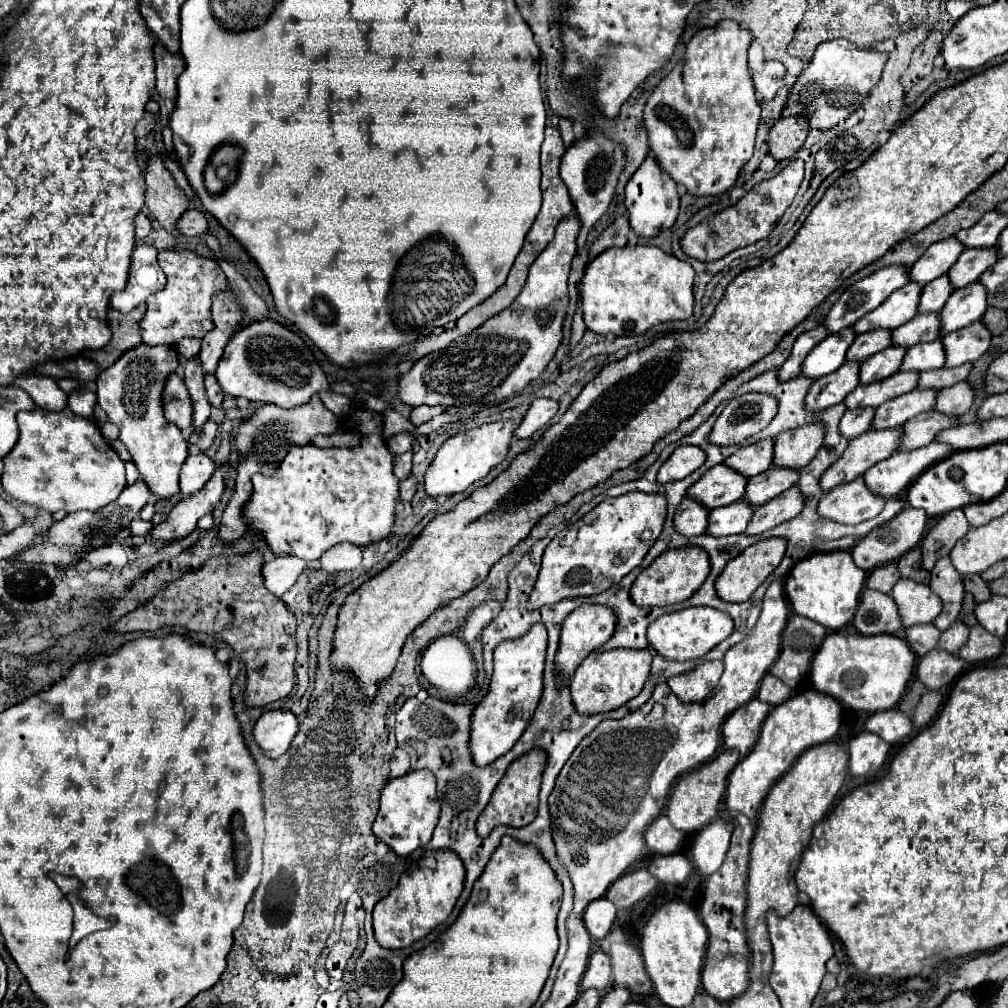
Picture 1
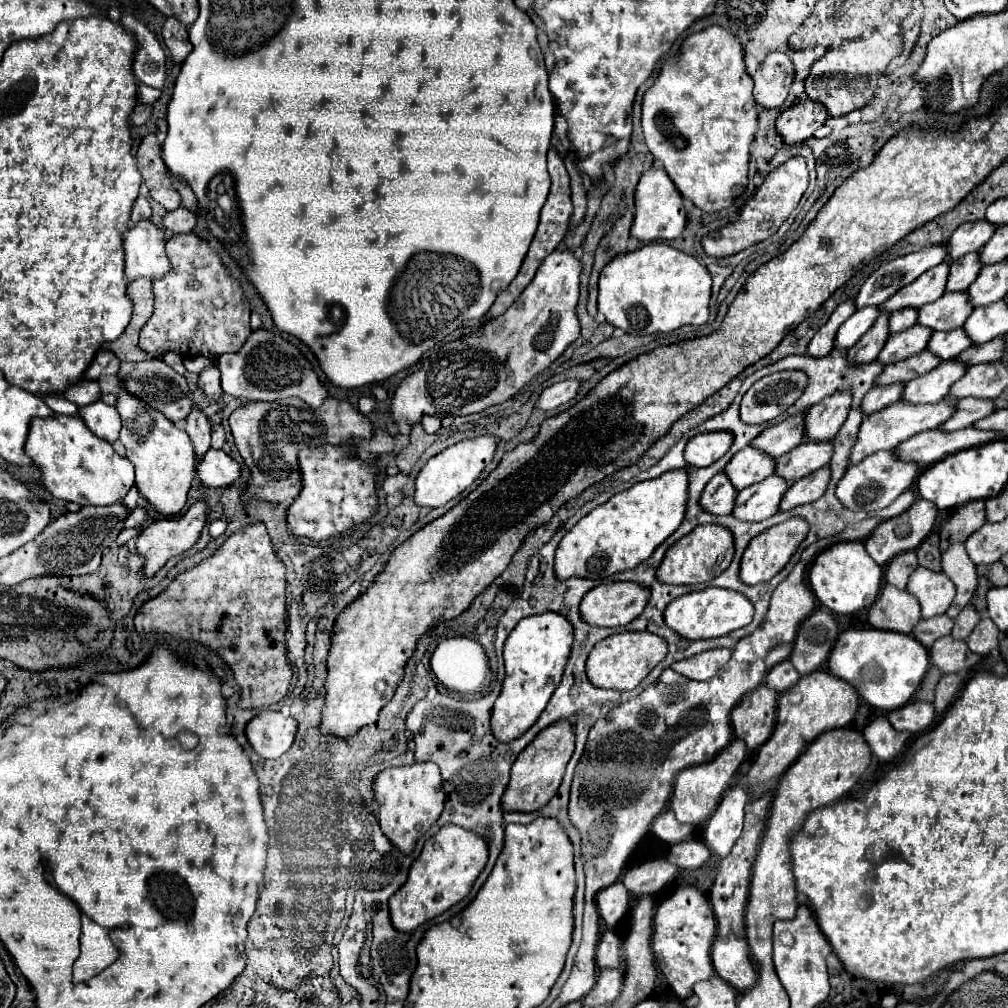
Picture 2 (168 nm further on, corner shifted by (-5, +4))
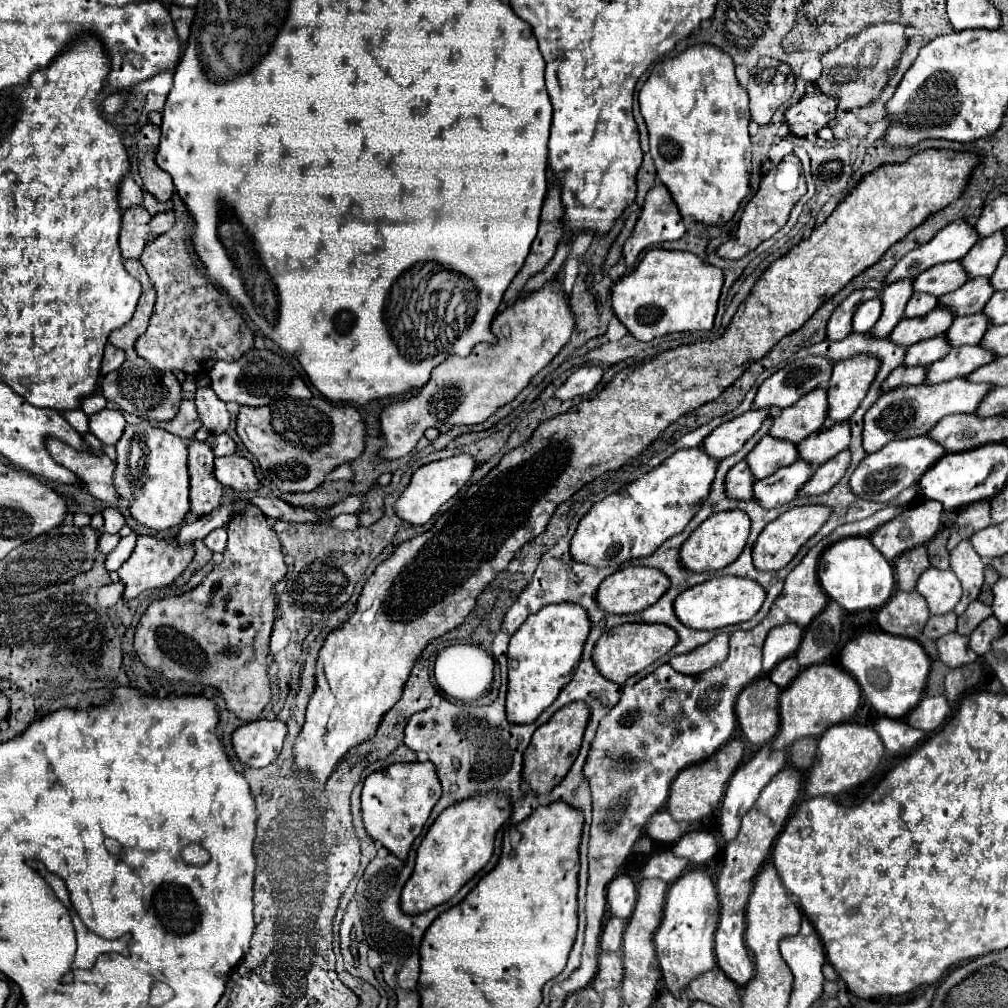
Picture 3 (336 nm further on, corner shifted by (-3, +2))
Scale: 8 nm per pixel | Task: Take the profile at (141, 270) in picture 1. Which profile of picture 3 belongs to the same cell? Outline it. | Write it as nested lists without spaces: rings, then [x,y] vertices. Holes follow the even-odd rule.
[[[131,208],[123,212],[123,224],[121,224],[121,236],[119,236],[119,246],[121,254],[125,260],[139,260],[151,230],[149,230],[149,212],[145,208]]]

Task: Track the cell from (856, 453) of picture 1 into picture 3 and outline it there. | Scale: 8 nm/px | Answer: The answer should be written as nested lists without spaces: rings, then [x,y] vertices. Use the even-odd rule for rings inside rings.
[[[955,378],[941,382],[937,386],[901,386],[883,396],[867,410],[863,420],[863,448],[867,454],[881,450],[891,440],[903,440],[927,434],[943,416],[951,414],[971,414],[979,402],[985,398],[991,386],[973,384],[965,378]]]

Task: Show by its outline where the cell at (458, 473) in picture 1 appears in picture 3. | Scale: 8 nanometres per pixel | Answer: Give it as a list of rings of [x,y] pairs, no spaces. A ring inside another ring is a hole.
[[[457,454],[451,458],[443,458],[437,462],[429,462],[425,466],[421,466],[419,470],[415,470],[409,486],[405,488],[405,492],[401,494],[401,498],[395,504],[395,512],[401,520],[413,524],[413,526],[421,526],[425,524],[433,514],[437,514],[437,510],[451,498],[455,496],[471,478],[471,474],[477,468],[477,458],[473,454]]]

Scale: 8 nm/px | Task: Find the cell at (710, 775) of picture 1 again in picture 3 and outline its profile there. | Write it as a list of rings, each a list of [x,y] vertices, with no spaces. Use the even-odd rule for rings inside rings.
[[[731,740],[725,746],[721,746],[705,762],[699,762],[699,764],[693,764],[693,766],[681,770],[681,774],[671,784],[669,800],[667,800],[667,812],[677,822],[697,822],[697,820],[709,816],[711,812],[715,812],[721,798],[723,798],[723,794],[725,794],[729,778],[739,768],[743,752],[745,752],[745,744],[741,740]]]

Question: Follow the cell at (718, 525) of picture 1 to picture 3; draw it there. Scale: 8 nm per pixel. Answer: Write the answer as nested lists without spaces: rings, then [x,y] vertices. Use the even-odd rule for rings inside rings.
[[[797,460],[791,466],[777,470],[777,474],[757,480],[753,484],[753,500],[767,510],[785,506],[795,498],[797,490],[811,478],[811,474],[811,466],[803,460]]]

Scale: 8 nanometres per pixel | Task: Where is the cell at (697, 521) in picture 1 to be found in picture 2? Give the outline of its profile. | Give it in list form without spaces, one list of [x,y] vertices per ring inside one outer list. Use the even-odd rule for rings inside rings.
[[[719,472],[711,478],[711,482],[705,486],[701,494],[701,506],[711,514],[731,514],[733,504],[737,498],[735,486],[729,482],[725,472]]]

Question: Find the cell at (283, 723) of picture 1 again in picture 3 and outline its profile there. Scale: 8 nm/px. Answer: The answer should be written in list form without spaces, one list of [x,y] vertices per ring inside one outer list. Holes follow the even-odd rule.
[[[255,720],[233,732],[233,748],[237,758],[251,768],[263,768],[277,760],[287,726],[281,720]]]

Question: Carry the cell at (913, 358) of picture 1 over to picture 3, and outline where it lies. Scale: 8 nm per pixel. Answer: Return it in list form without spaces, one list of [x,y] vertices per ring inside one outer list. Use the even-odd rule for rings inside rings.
[[[983,314],[955,318],[953,324],[949,326],[949,330],[945,332],[945,340],[949,342],[951,348],[973,346],[973,344],[981,342],[987,328],[989,328],[989,324],[987,324]]]

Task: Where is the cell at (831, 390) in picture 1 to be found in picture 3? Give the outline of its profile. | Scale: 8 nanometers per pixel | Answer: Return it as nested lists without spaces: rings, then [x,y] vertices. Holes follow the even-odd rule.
[[[901,280],[895,282],[891,286],[887,286],[881,294],[881,304],[883,304],[883,312],[881,318],[877,320],[877,324],[873,326],[873,330],[869,330],[869,334],[879,336],[879,338],[889,338],[889,334],[893,332],[893,328],[899,324],[899,320],[903,318],[903,310],[907,300],[911,298],[913,290],[911,290],[911,280]]]

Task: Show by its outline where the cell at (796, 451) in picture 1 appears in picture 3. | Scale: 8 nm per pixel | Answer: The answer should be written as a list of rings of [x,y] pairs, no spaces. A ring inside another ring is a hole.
[[[855,356],[833,366],[833,376],[827,390],[827,418],[841,424],[851,418],[861,400],[865,398],[869,384],[877,374],[879,362],[871,356]]]

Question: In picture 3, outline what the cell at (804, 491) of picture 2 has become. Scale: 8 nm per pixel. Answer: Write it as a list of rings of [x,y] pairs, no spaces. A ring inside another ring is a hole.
[[[843,450],[841,454],[837,454],[829,462],[821,464],[819,468],[815,468],[813,478],[809,478],[809,482],[805,484],[805,488],[801,488],[797,492],[797,496],[825,494],[831,486],[835,486],[841,480],[841,476],[845,474],[847,466],[849,466],[849,450]]]

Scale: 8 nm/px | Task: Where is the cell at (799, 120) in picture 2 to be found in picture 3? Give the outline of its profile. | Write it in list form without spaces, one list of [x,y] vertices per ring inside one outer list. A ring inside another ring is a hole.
[[[821,92],[803,96],[795,106],[785,110],[785,122],[793,136],[807,136],[809,132],[819,132],[837,114],[837,100]]]

